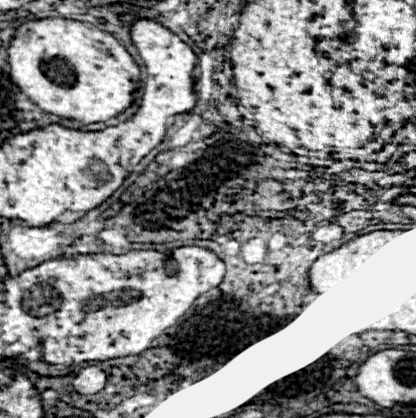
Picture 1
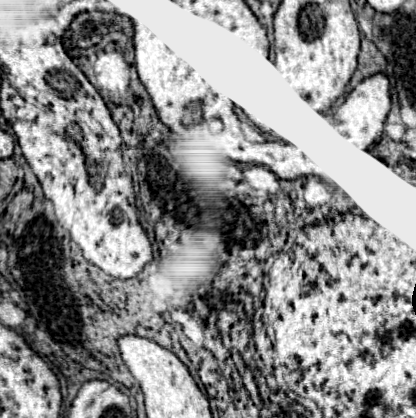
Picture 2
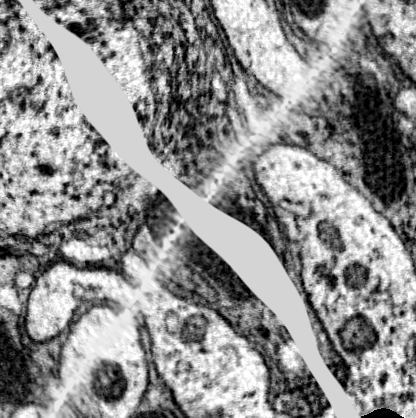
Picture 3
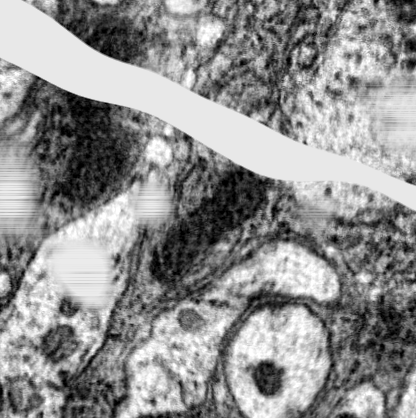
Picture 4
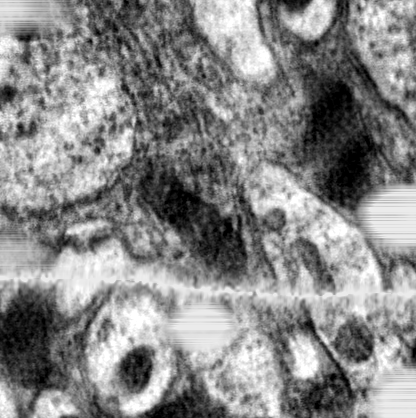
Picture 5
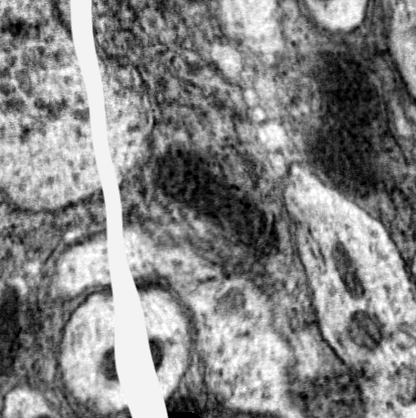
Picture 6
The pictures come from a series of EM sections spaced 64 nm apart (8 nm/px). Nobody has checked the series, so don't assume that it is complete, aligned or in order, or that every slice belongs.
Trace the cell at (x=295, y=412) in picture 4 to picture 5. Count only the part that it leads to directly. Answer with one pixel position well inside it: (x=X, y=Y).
(x=130, y=346)

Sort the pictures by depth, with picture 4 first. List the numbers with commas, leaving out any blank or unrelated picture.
4, 6, 1, 5, 2, 3

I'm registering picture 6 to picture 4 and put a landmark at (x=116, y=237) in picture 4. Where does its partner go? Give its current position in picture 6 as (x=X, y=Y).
(x=311, y=210)

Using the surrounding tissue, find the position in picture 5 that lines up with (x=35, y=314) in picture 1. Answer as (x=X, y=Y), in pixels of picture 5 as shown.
(x=370, y=341)

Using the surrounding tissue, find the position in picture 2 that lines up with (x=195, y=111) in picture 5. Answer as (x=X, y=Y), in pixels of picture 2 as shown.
(x=204, y=316)

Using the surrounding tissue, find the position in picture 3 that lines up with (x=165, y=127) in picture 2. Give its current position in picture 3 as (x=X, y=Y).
(x=226, y=311)

